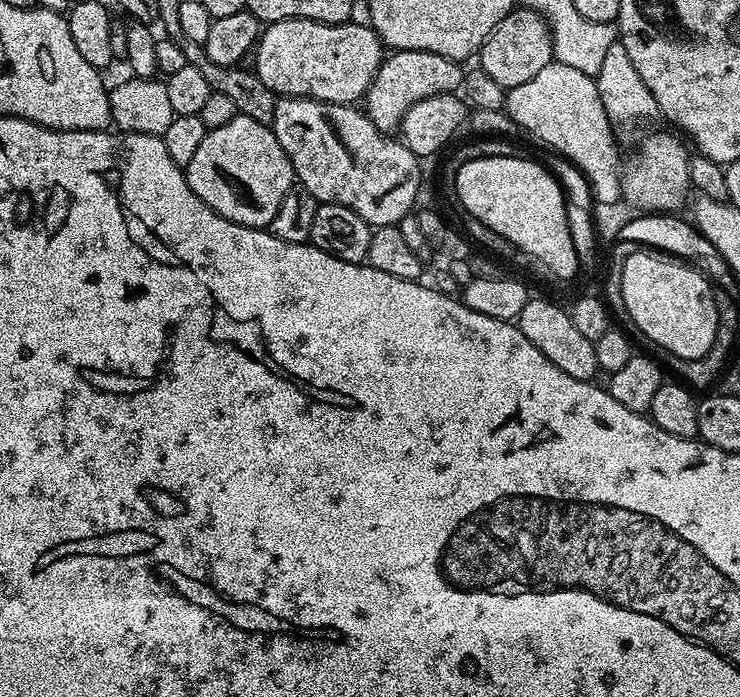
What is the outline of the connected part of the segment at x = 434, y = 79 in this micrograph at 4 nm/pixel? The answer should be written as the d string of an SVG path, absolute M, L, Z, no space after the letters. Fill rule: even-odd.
M422 50L393 51L385 55L380 63L380 69L372 85L366 93L368 108L366 115L378 126L378 130L385 134L392 134L399 129L404 120L406 110L418 102L431 96L446 96L455 93L463 85L466 75L465 69L457 61L446 58L442 54L430 54Z

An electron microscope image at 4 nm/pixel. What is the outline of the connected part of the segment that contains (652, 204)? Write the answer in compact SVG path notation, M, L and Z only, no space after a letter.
M652 132L641 142L640 153L629 160L627 157L620 177L623 203L632 205L644 214L676 214L684 203L689 203L688 192L692 188L690 148L679 135L676 136L668 132Z

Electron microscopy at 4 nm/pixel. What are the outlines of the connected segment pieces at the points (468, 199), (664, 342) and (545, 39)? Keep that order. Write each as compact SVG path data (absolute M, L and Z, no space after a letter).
M523 155L512 157L484 157L466 161L455 172L454 194L460 199L467 215L494 230L494 234L502 234L521 253L533 256L540 264L545 264L560 280L568 280L581 271L578 258L571 242L570 227L567 222L565 192L559 181L543 163L535 164L532 160L523 160Z
M638 250L626 258L626 267L622 270L622 302L628 311L627 319L636 323L636 328L652 344L665 348L669 357L677 360L702 358L718 330L718 310L716 309L716 292L708 276L696 266L657 250Z
M523 6L513 7L510 14L506 14L506 18L502 18L502 22L498 22L498 26L486 38L486 42L480 47L478 53L478 66L486 74L490 74L490 78L494 78L494 82L498 82L498 86L502 86L505 90L514 86L522 86L522 82L530 82L530 78L534 78L534 74L538 74L538 70L542 70L542 66L553 63L552 54L552 32L548 28L548 24L543 16L540 16L534 10Z

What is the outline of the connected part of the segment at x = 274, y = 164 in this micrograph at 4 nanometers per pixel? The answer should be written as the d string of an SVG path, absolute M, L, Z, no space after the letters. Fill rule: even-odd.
M239 114L230 122L226 122L226 126L208 129L194 158L190 158L186 165L186 175L190 190L194 190L194 194L198 194L198 198L202 198L202 202L206 202L206 206L210 206L222 218L247 228L263 229L271 225L274 214L278 214L278 206L282 206L282 198L286 198L296 180L296 172L292 168L290 158L286 150L282 150L271 127Z

